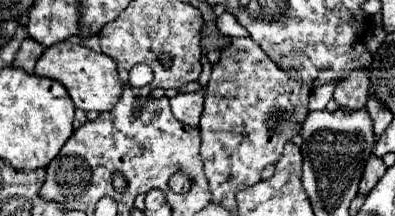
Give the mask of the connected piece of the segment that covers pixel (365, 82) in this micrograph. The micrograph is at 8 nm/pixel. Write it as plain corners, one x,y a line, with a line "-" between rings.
367,70
353,72
353,76
349,76
349,80
343,80
341,84
337,84
337,88
333,92
333,100
341,108
361,110
361,108
365,108
367,92
369,92
369,72

